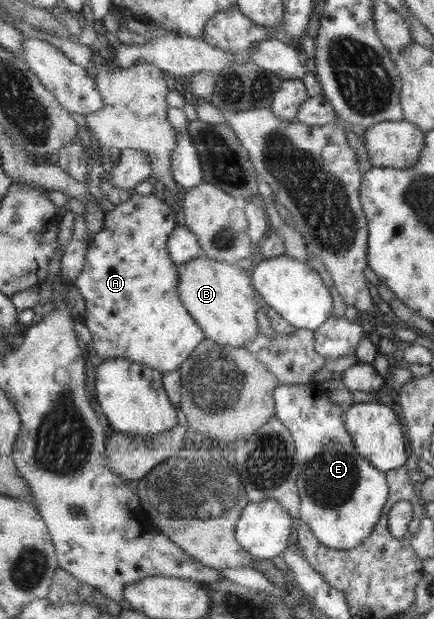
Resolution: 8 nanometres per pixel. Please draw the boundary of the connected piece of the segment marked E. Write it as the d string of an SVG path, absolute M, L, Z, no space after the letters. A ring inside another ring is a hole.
M318 384L279 385L275 392L275 402L277 417L293 433L297 444L297 459L301 467L297 480L301 493L301 519L310 525L320 542L330 548L359 547L377 527L378 521L384 514L385 504L389 502L390 489L386 473L378 470L362 454L356 452L353 436L346 428L346 406L332 402Z

